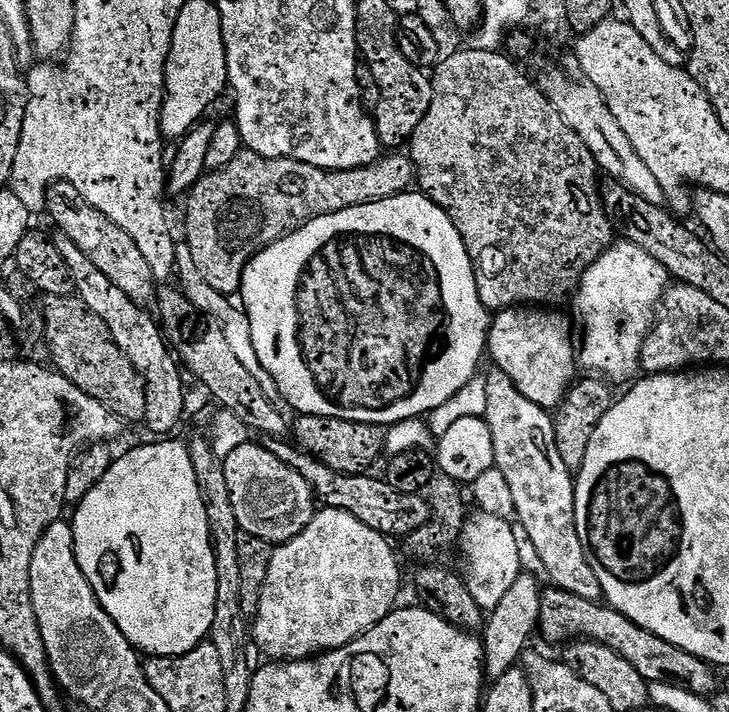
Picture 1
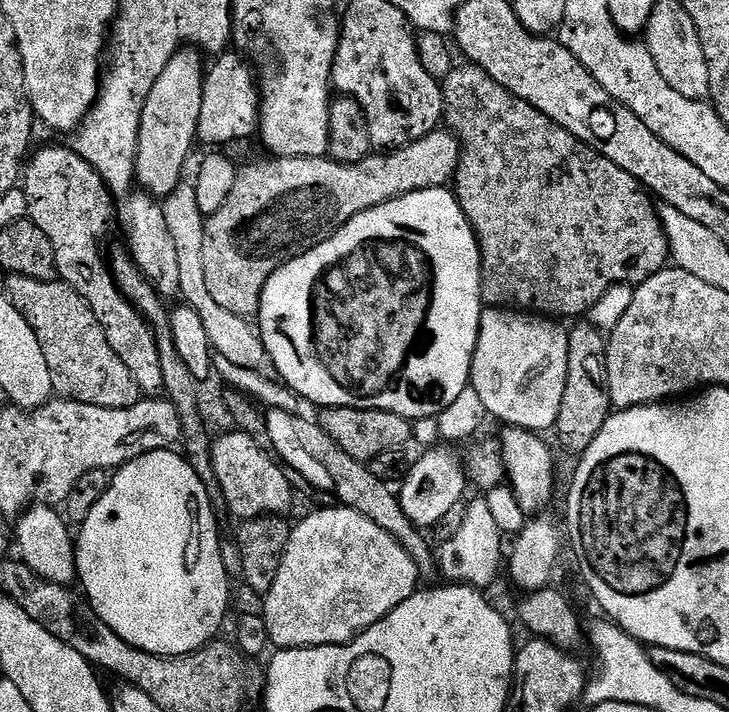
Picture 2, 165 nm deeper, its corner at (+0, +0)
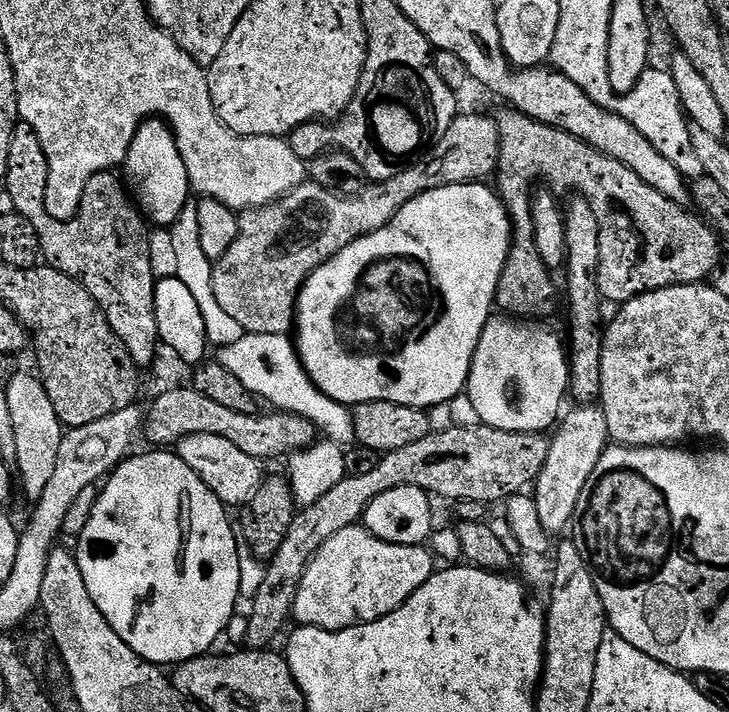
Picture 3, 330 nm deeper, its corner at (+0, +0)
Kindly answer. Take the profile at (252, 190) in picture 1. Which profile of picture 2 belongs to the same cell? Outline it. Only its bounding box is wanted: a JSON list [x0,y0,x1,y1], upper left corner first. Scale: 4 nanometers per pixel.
[202,130,461,318]

